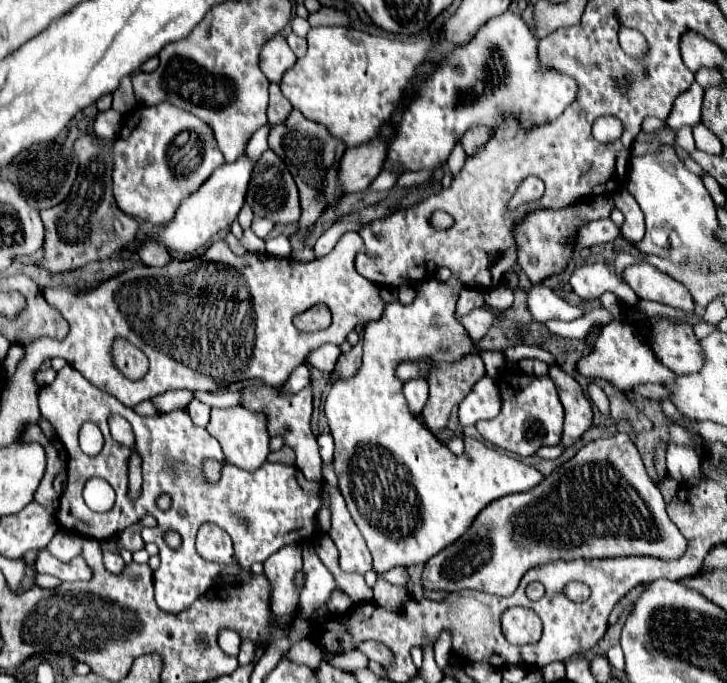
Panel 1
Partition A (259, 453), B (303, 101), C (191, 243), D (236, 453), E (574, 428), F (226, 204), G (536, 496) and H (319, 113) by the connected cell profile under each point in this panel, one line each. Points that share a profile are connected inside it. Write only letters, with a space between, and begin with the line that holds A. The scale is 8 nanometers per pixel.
A D
B H
C F
E
G

